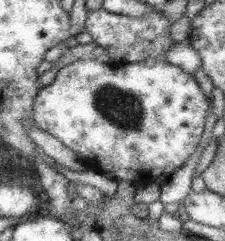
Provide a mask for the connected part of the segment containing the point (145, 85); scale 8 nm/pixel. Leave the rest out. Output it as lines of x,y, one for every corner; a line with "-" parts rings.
150,58
136,63
120,63
108,64
104,61
97,60
80,60
62,67
57,72
56,78
52,83
41,88
34,100
32,119
35,124
46,133
51,133
54,137
60,139
66,147
70,147
75,153
79,153
85,157
87,164
100,171
112,173
117,181
124,180
132,185
136,185
139,189
144,188
148,183
162,184
166,183
169,176
176,173
188,161
190,155
194,155
198,145
200,145
200,137
204,133
204,122
208,113
208,98
204,94
202,88
197,83
195,77
180,69
177,65
172,65
160,58

